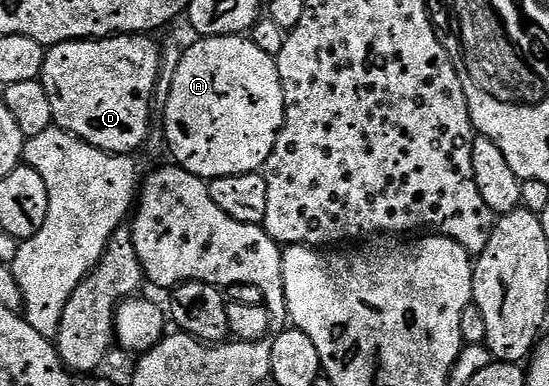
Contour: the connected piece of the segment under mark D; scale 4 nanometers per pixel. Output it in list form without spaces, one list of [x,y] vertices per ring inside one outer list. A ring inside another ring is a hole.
[[[118,34],[92,40],[68,40],[52,45],[46,51],[39,79],[47,90],[47,98],[51,98],[54,125],[66,128],[72,136],[78,136],[102,152],[136,153],[136,148],[140,144],[144,145],[151,136],[149,108],[154,107],[161,60],[162,49],[159,44],[145,34]]]

